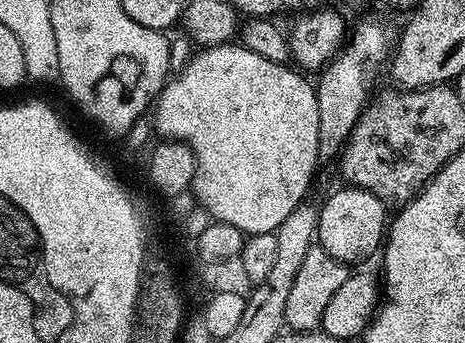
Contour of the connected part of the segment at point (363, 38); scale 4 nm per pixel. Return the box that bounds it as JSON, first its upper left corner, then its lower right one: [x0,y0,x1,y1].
[315,22,391,164]

